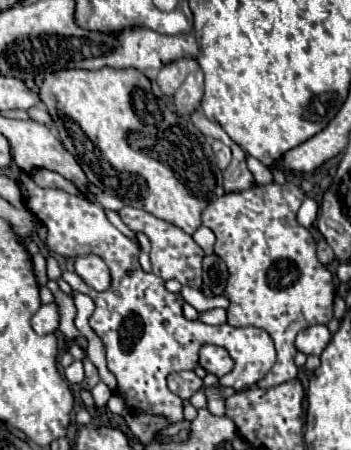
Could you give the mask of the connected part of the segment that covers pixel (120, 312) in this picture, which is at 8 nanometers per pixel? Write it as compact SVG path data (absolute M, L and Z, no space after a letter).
M21 172L17 184L28 211L38 217L48 229L46 245L52 253L64 257L98 255L110 269L112 287L102 293L92 291L76 275L64 275L64 279L74 291L92 297L96 309L90 317L90 327L104 343L108 369L118 383L116 393L124 397L130 411L164 417L168 419L168 423L184 421L182 399L168 389L166 377L176 371L192 371L196 367L196 351L200 351L202 345L218 345L230 353L234 369L220 378L220 384L224 387L232 387L236 391L248 389L256 381L264 379L264 375L272 369L272 365L276 363L276 351L270 335L264 329L232 327L228 323L214 327L202 321L188 321L182 313L182 295L166 291L164 279L156 277L154 273L142 271L138 263L138 245L124 237L108 221L100 205L74 197L60 189L40 187L32 179L26 179L21 186Z

